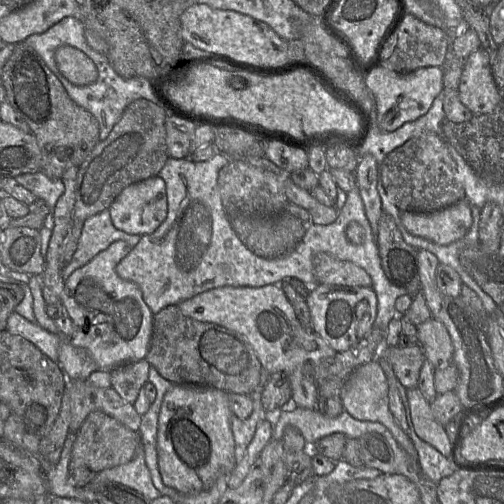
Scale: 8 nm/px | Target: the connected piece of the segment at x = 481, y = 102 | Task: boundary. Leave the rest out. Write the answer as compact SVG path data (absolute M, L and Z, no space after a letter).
M480 48L467 58L460 77L458 96L473 115L489 114L501 107L501 95L485 50Z

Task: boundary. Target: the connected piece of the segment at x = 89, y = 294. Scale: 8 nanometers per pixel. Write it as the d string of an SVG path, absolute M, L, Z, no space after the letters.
M123 240L115 241L65 280L62 304L73 322L72 333L65 338L73 346L86 349L97 364L98 370L112 370L125 363L146 359L149 352L154 314L145 303L140 287L132 281L120 278L116 272L117 264L132 248Z

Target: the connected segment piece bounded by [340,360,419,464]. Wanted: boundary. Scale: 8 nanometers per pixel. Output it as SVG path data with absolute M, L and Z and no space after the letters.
M373 360L357 368L344 383L340 398L344 410L352 417L362 421L380 422L393 434L399 445L418 464L417 450L406 432L398 424L395 417L389 410L388 381L386 375L377 360Z

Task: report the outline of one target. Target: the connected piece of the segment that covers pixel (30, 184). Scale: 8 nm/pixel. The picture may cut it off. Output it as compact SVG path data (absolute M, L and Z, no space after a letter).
M41 170L36 173L20 174L15 179L38 199L44 200L50 208L51 213L64 192L64 184L61 179L49 178Z

